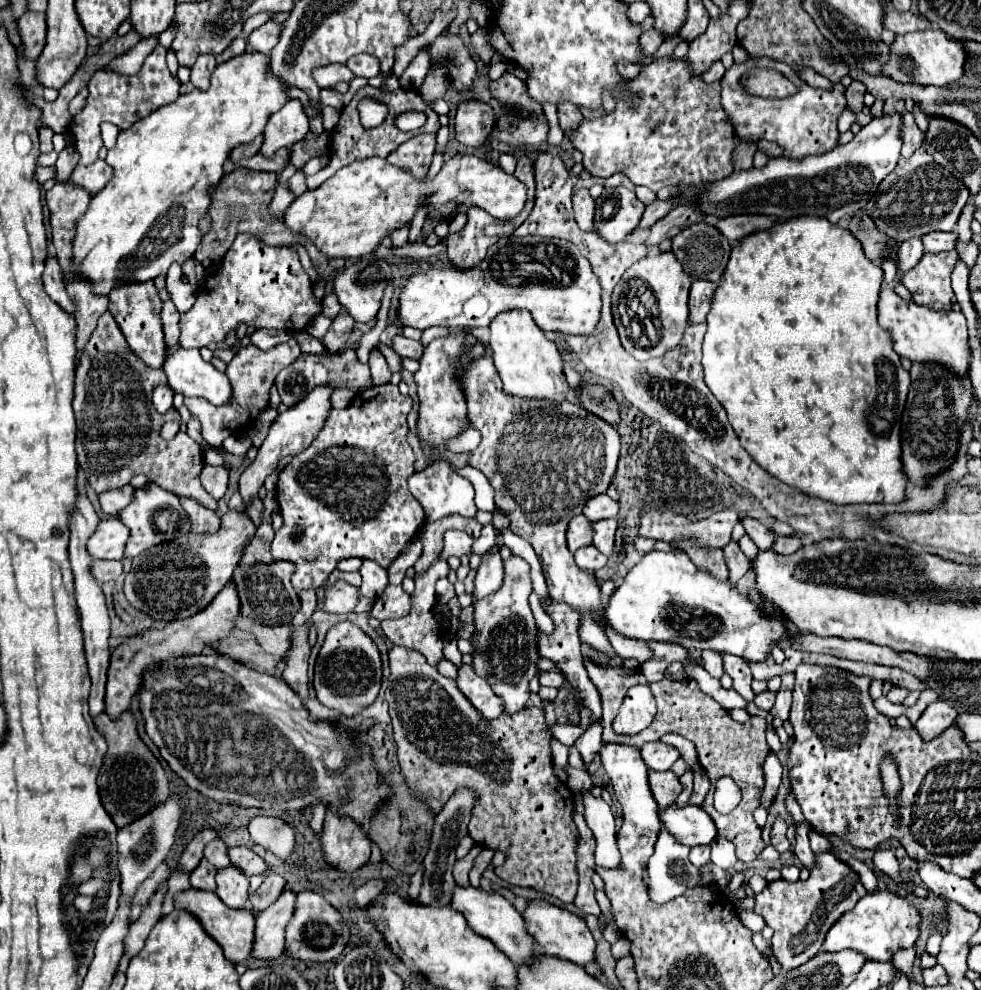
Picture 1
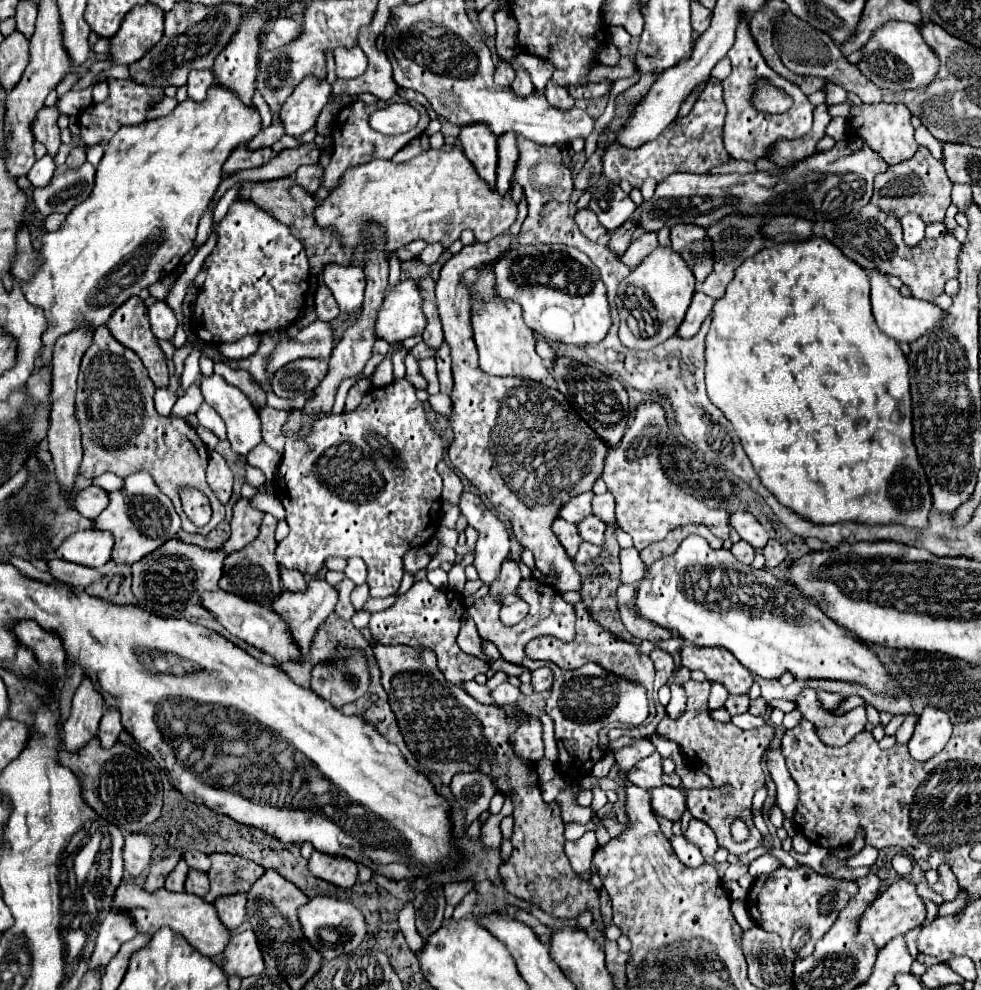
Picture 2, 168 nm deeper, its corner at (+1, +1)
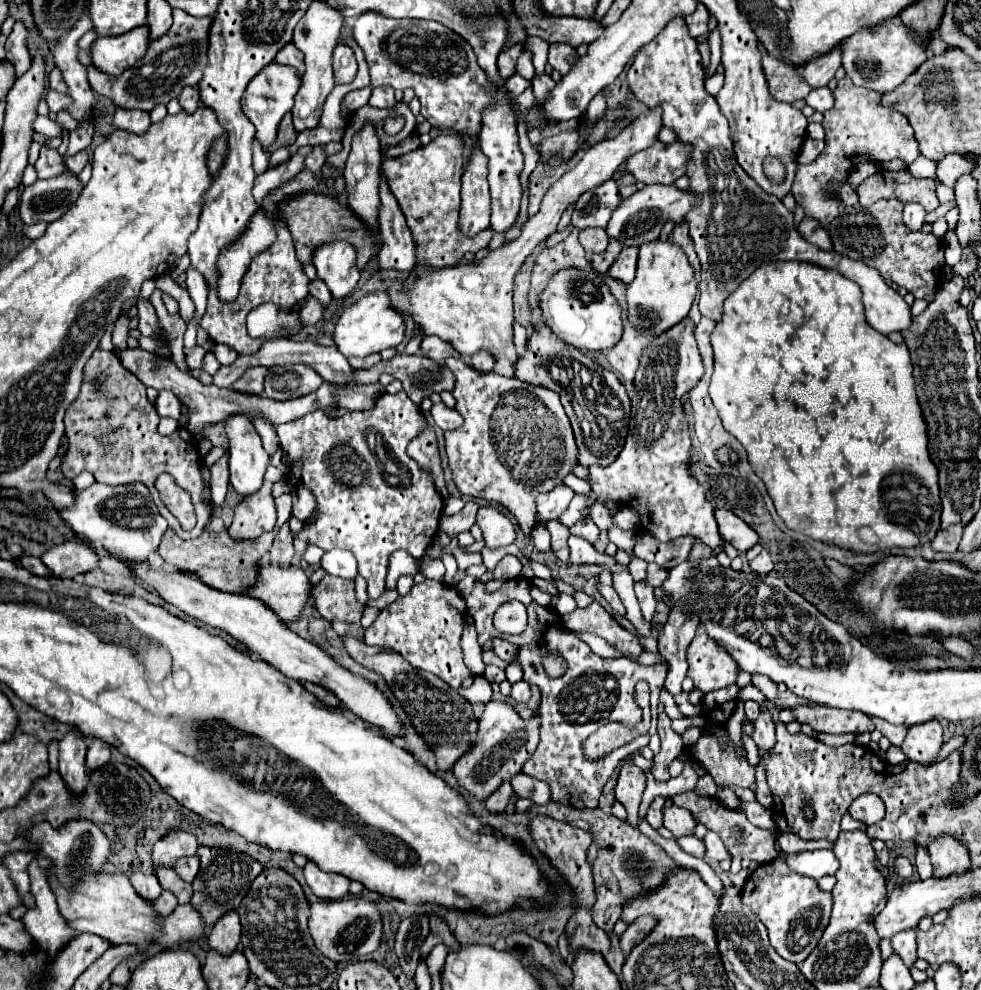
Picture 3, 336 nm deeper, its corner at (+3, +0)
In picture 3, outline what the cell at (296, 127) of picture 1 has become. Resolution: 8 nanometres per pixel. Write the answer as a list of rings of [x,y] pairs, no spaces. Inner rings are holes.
[[[313,1],[305,13],[305,17],[297,23],[295,33],[293,33],[293,43],[295,47],[305,55],[305,73],[301,77],[301,87],[295,95],[295,105],[291,109],[293,113],[293,125],[295,131],[305,131],[313,129],[319,125],[319,117],[323,111],[323,103],[327,95],[333,91],[333,69],[331,69],[331,51],[339,41],[343,27],[343,17],[339,15],[337,9],[329,7],[323,1]]]

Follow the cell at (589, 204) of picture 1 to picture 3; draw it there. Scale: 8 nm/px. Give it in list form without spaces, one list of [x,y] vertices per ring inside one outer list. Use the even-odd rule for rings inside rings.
[[[583,229],[579,231],[579,241],[585,247],[587,255],[593,255],[607,249],[609,237],[605,237],[605,229]]]

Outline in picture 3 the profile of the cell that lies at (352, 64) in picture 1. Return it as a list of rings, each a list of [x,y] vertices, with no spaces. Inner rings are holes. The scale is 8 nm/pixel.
[[[339,43],[333,49],[333,71],[335,71],[335,83],[351,83],[355,79],[357,61],[349,45]]]

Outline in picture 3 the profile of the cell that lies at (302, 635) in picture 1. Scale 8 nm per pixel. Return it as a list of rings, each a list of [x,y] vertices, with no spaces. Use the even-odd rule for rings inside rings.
[[[263,561],[259,581],[253,589],[247,591],[247,595],[263,601],[285,623],[293,623],[301,617],[305,603],[313,599],[311,589],[313,583],[303,573],[303,569],[295,565],[281,569]]]

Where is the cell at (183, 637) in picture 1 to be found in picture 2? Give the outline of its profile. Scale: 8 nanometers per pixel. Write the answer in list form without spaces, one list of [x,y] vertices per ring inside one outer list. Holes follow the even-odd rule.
[[[107,710],[107,712],[103,714],[103,718],[101,718],[99,734],[97,734],[101,746],[103,746],[103,748],[111,748],[111,746],[117,742],[121,730],[123,730],[123,726],[121,726],[121,716],[119,716],[119,712]]]

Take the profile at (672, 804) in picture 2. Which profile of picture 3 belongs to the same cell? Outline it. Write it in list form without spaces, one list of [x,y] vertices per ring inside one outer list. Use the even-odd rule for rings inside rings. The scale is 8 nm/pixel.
[[[679,805],[663,807],[663,821],[665,821],[665,827],[673,833],[673,837],[691,835],[693,827],[697,825],[693,821],[693,815],[685,807],[679,807]]]

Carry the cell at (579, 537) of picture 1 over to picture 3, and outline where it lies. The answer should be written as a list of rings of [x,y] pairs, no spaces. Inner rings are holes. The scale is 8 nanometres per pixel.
[[[547,521],[547,529],[551,533],[551,549],[553,553],[567,563],[569,561],[569,547],[567,547],[567,539],[569,539],[569,527],[563,525],[561,521]]]

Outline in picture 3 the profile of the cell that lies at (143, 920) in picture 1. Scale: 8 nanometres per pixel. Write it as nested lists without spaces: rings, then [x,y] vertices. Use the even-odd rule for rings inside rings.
[[[171,831],[167,837],[159,839],[153,845],[153,867],[165,865],[173,867],[179,857],[195,855],[197,853],[197,839],[185,831]]]

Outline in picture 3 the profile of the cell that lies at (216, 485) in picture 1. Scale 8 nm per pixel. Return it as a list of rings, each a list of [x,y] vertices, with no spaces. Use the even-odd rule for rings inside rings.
[[[223,455],[213,467],[211,467],[211,501],[215,507],[223,505],[229,485],[229,467],[227,467],[227,455]]]

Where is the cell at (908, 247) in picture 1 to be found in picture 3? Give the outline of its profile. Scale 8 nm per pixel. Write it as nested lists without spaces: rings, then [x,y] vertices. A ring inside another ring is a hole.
[[[907,203],[903,211],[903,223],[909,231],[921,231],[921,225],[925,221],[925,209],[915,203]]]

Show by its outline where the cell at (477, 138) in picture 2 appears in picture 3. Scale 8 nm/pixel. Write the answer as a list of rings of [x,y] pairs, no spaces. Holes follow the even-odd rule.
[[[479,147],[473,149],[467,165],[463,167],[463,189],[461,189],[461,219],[459,229],[473,237],[481,229],[489,227],[491,201],[487,183],[487,157]]]

